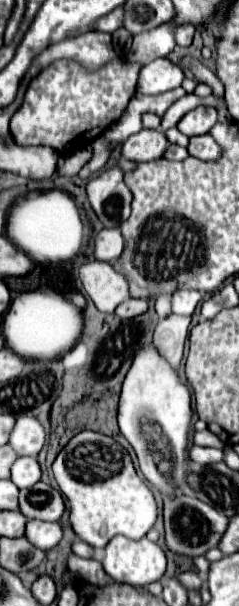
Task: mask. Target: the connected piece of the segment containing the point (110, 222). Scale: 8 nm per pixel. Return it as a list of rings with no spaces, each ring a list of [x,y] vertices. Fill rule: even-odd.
[[[114,165],[86,183],[86,193],[92,209],[104,227],[120,227],[130,215],[132,191],[124,183],[124,171]]]

